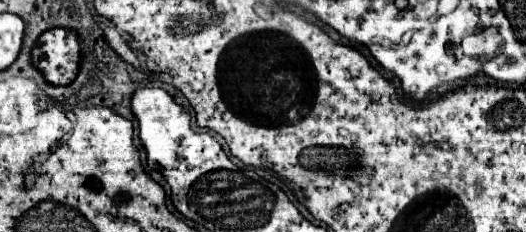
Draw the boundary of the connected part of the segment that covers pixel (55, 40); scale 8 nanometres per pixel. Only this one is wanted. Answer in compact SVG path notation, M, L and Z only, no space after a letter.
M48 29L38 37L34 49L32 49L32 63L36 69L40 69L48 83L52 85L70 85L74 77L78 75L78 67L82 61L82 41L74 29Z

